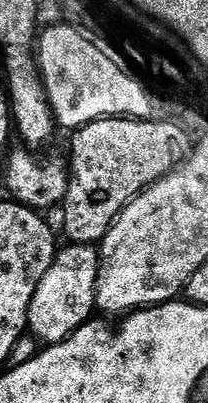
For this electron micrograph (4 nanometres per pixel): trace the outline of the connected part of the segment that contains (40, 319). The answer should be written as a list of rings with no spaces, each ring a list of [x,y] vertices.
[[[65,244],[58,249],[47,276],[39,284],[29,309],[28,333],[41,344],[67,340],[83,323],[94,317],[97,305],[97,273],[99,250],[96,245]]]

